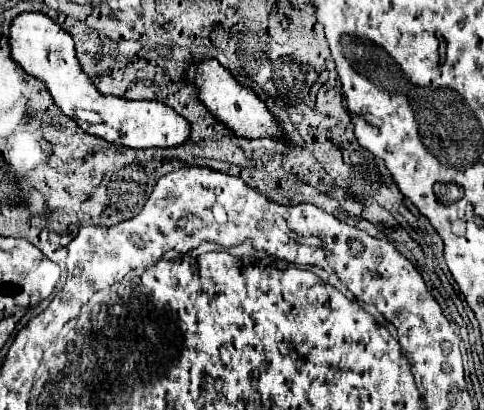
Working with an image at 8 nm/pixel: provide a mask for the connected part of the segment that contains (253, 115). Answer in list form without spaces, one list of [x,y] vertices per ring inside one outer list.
[[[207,59],[203,63],[193,63],[187,69],[187,81],[195,83],[199,87],[199,97],[207,105],[207,109],[229,129],[237,133],[237,137],[247,137],[247,139],[257,139],[257,137],[269,137],[269,139],[279,139],[281,137],[281,127],[275,121],[275,117],[269,113],[265,103],[257,99],[257,95],[251,89],[241,87],[215,59]]]

